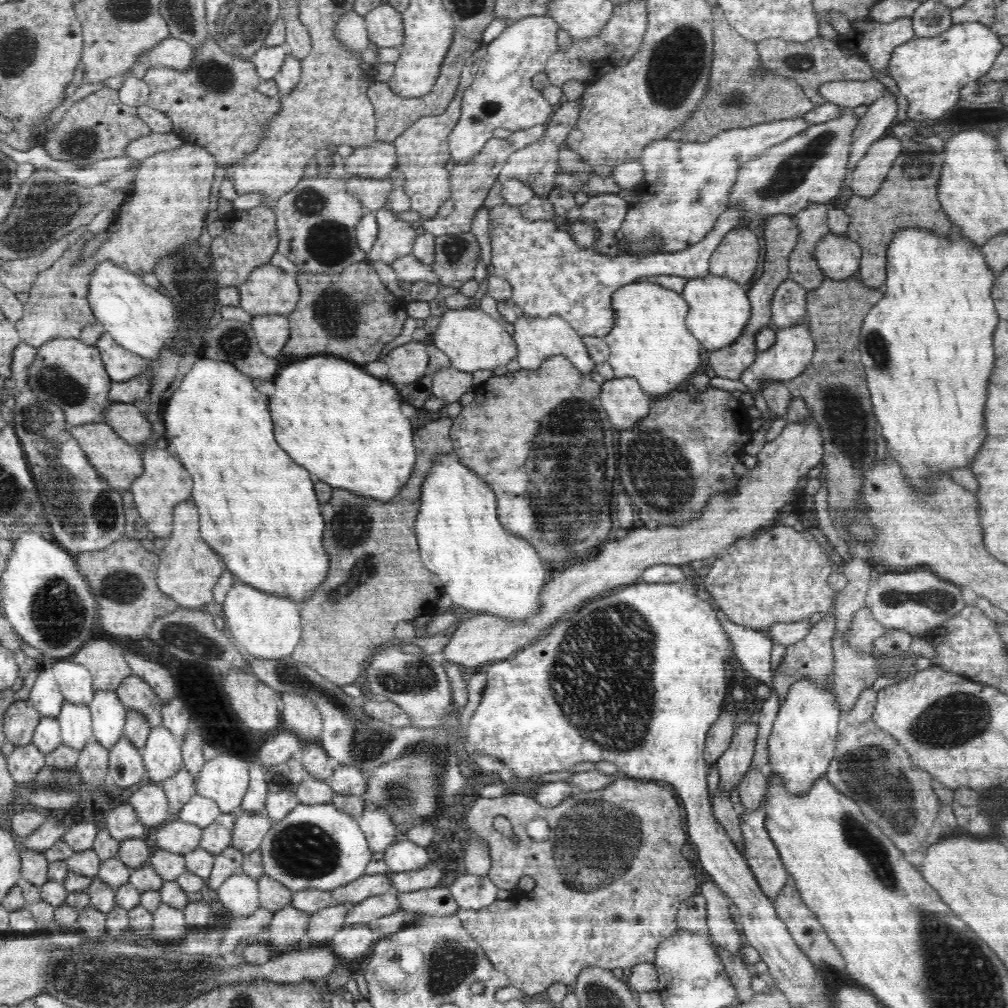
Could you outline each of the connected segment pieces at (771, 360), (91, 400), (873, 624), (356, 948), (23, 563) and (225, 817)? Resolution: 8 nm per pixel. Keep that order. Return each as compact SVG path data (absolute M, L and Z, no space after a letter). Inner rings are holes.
M800 321L786 328L775 328L776 340L768 350L761 352L755 358L754 364L744 370L739 380L746 384L752 392L762 393L762 388L772 382L784 382L800 376L811 364L811 358L815 349L812 333L809 332L809 321Z
M55 338L37 348L33 363L28 367L27 389L35 391L40 400L54 403L64 409L66 422L70 426L84 426L92 423L103 423L103 411L107 407L112 379L108 376L99 350L95 346L84 344L79 338Z
M864 606L853 616L853 622L845 640L853 648L870 653L876 638L884 637L884 634L887 634L887 629L881 626L880 622L874 619L871 610Z
M368 923L345 925L332 937L330 946L341 962L350 963L371 950L376 941L374 936Z
M22 532L16 542L14 538L12 541L14 552L3 570L1 587L4 590L2 608L14 624L13 630L46 656L74 656L78 648L92 638L92 630L98 626L96 599L88 588L88 581L76 570L74 558L44 536Z
M237 812L222 813L210 826L202 829L200 847L217 855L231 845L232 828Z

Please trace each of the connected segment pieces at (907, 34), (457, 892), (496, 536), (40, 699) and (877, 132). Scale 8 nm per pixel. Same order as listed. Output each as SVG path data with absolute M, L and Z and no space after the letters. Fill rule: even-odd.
M899 18L888 24L865 19L852 23L848 36L838 35L836 44L852 50L872 70L887 74L892 51L914 37L911 18Z
M463 874L449 886L460 910L481 910L493 904L496 900L498 887L488 876Z
M456 453L438 455L422 486L422 504L415 520L416 538L424 566L437 574L439 586L454 600L454 604L468 610L486 612L486 617L498 617L514 625L526 625L528 620L542 613L540 594L546 588L546 568L537 550L528 541L509 533L500 524L497 502L492 489L457 460Z
M50 665L40 668L37 680L29 693L29 702L42 717L58 718L65 699Z
M887 89L887 94L874 101L864 116L859 118L858 126L853 130L852 149L847 165L848 177L854 172L856 164L866 156L866 150L876 142L889 134L893 123L897 119L898 100Z

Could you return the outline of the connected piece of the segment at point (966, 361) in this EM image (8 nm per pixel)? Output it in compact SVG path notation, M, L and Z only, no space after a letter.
M906 228L892 237L891 244L887 246L885 295L867 314L866 320L861 326L859 349L861 362L864 363L865 368L865 381L869 393L872 395L872 406L874 412L876 412L877 422L879 426L882 426L882 434L888 442L888 448L892 450L892 458L896 460L905 484L908 484L911 492L915 492L919 496L928 496L928 494L934 492L932 476L935 476L935 478L940 478L940 476L950 477L950 468L964 470L964 466L968 466L972 462L974 454L978 452L978 448L982 446L982 442L986 438L986 430L980 428L980 426L984 426L982 412L984 412L984 404L986 404L987 398L986 386L988 386L988 382L986 380L988 380L988 376L992 372L992 366L994 366L992 334L994 334L994 328L998 324L998 312L996 312L994 302L990 298L990 288L992 288L992 284L995 284L996 278L989 266L986 265L982 248L973 248L972 244L969 244L968 240L961 236L959 229L952 238L940 238L933 236L930 232L925 232L925 230Z

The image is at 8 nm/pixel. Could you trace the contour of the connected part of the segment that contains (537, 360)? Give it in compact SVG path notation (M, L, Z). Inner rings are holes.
M522 316L513 322L516 346L518 346L518 363L522 369L535 371L543 362L556 356L566 357L580 372L591 374L595 372L594 362L589 355L587 346L571 324L562 317L529 317Z

